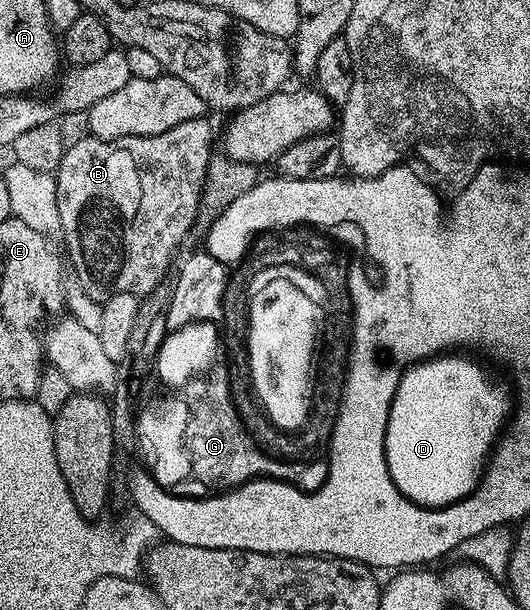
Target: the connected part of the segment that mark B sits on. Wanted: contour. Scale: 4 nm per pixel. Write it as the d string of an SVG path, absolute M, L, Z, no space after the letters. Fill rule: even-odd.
M203 116L193 118L176 128L168 128L168 132L160 132L156 136L132 136L131 138L117 138L116 140L104 140L93 136L78 138L75 142L71 141L66 147L64 156L60 160L58 169L54 174L56 180L56 200L60 208L60 238L66 241L65 253L68 255L68 262L74 265L74 274L77 285L92 296L92 300L97 302L107 302L112 296L117 294L137 294L145 296L159 286L167 277L166 273L170 270L170 261L174 258L174 253L182 246L182 241L186 237L191 237L194 229L194 221L198 218L198 206L202 203L202 190L206 187L206 173L210 168L212 149L210 145L215 145L216 134L210 127L209 117Z

